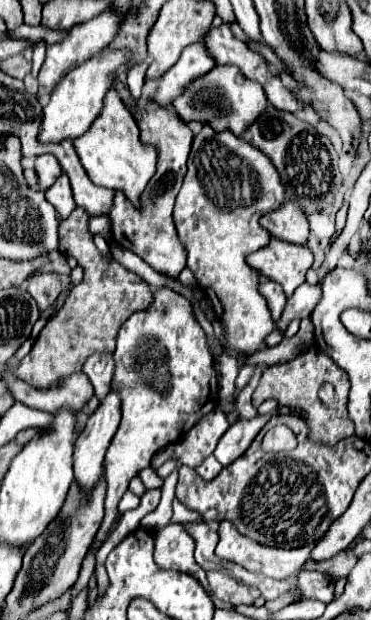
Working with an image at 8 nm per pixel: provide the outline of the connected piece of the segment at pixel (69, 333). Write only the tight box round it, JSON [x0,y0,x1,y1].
[16,207,154,389]

